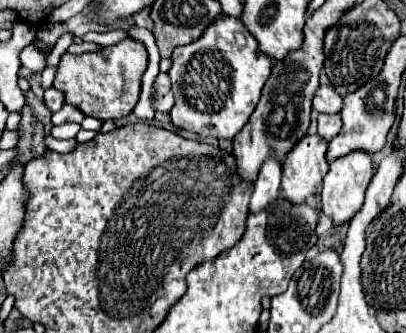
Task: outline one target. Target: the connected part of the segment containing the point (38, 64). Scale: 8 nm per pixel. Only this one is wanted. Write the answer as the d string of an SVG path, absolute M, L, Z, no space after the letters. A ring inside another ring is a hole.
M31 44L21 51L19 60L21 60L21 66L29 68L31 72L37 72L37 70L43 70L43 68L45 68L47 56L41 54L39 50L35 50L35 46Z

